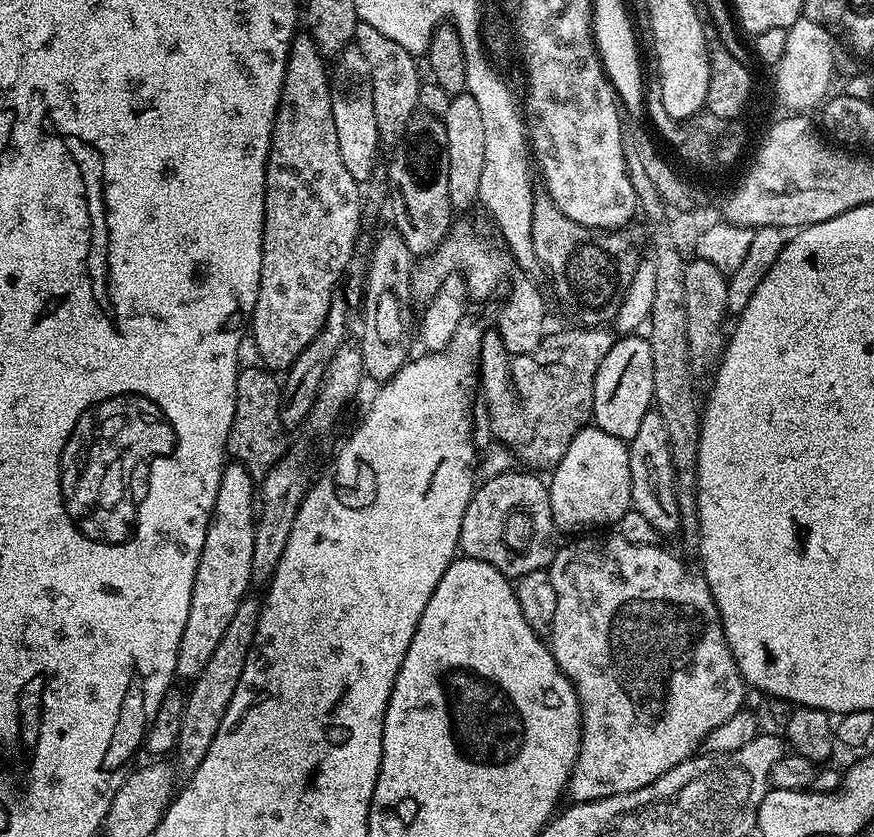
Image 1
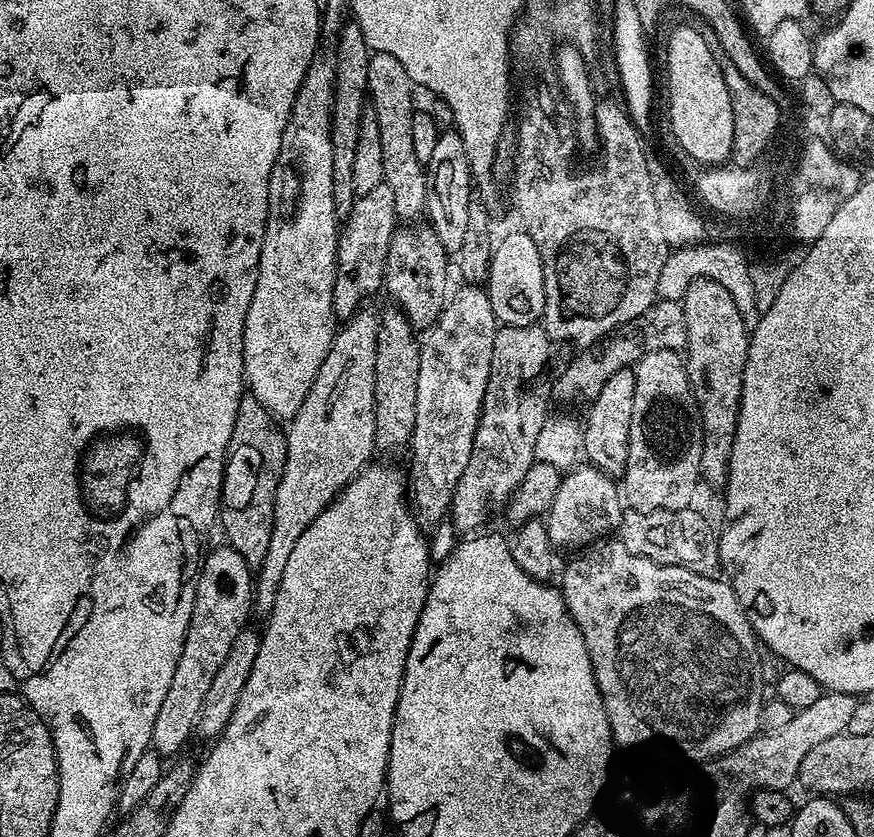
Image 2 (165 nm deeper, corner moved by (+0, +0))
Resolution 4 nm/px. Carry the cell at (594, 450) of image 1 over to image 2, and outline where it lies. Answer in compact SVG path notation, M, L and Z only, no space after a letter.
M591 466L580 467L573 467L561 479L558 494L554 494L554 502L546 516L548 529L552 533L552 547L557 550L570 547L575 540L596 542L602 534L615 533L622 515L622 500L617 485L616 488L612 485L615 484L613 477Z

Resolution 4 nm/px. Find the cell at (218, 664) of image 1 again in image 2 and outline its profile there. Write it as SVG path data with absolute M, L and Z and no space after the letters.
M371 306L357 308L356 313L339 325L336 337L332 340L330 350L298 410L286 428L288 449L286 450L286 466L282 470L282 478L278 482L278 490L274 498L274 526L270 530L270 547L266 550L266 558L258 565L254 576L254 595L252 606L255 615L266 618L274 610L274 598L278 594L278 586L282 578L282 570L286 570L286 558L290 558L294 550L294 542L302 538L306 526L326 510L326 506L342 491L361 470L368 467L373 459L372 452L377 451L375 440L375 351L378 347L376 339L379 334L381 313Z

